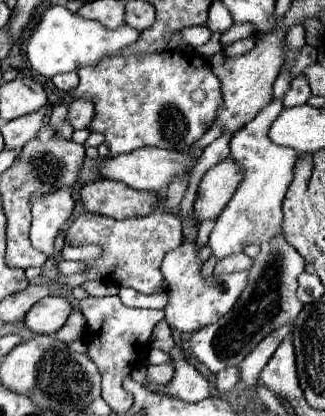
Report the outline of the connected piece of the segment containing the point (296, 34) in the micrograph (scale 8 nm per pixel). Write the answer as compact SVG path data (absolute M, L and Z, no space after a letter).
M293 24L289 30L287 30L287 40L289 48L301 48L305 44L305 30L301 24Z

